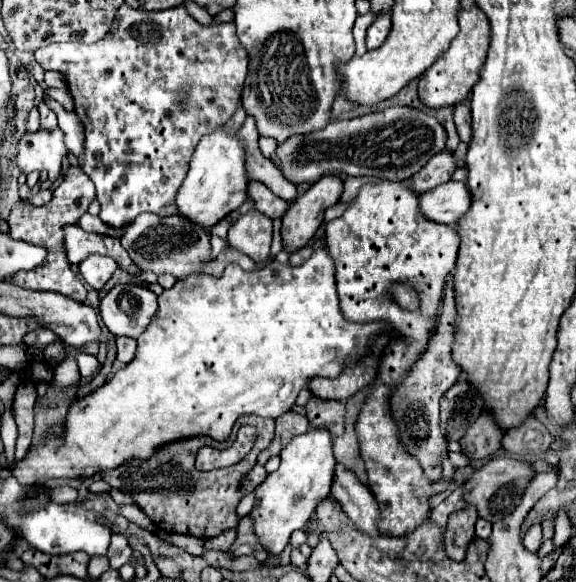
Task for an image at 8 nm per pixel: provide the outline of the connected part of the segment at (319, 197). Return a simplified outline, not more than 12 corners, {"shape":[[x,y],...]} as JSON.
{"shape":[[337,175],[315,181],[283,215],[281,237],[301,249],[343,193]]}

